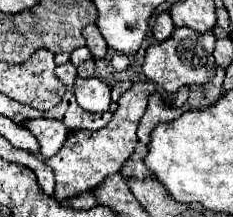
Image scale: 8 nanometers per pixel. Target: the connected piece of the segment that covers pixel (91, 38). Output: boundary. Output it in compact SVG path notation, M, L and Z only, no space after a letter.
M86 25L86 29L82 29L82 35L86 39L86 47L90 49L92 57L94 59L102 59L106 55L108 47L106 47L104 37L98 33L98 27L96 25Z

